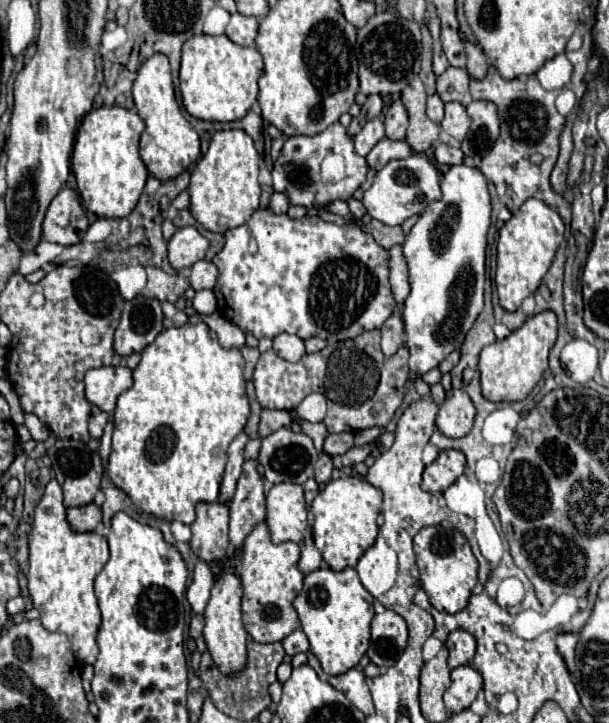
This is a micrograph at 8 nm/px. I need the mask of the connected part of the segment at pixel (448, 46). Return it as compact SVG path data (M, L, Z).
M443 27L441 29L441 43L443 43L443 51L445 51L449 63L453 67L465 67L465 51L463 51L463 43L461 43L457 31Z

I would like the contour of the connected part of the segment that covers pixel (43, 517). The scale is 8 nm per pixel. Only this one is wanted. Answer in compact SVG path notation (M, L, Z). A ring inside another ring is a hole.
M57 479L45 487L41 501L35 507L29 533L29 595L41 613L41 623L49 631L61 631L71 639L71 649L81 663L95 663L97 643L95 635L101 623L97 597L93 593L93 579L109 559L107 539L95 531L75 531L67 521L67 507L63 505L63 491Z

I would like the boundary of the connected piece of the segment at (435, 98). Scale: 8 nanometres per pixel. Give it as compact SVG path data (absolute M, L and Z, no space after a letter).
M431 95L429 99L427 99L427 115L429 115L429 119L433 121L433 123L441 123L441 119L443 119L443 107L445 107L445 103L439 99L439 95Z

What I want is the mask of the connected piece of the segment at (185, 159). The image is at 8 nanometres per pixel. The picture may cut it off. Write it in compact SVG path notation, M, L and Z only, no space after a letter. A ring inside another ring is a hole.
M153 53L139 67L137 79L133 81L133 99L139 117L145 121L145 131L141 135L141 159L149 173L161 181L173 179L179 171L185 171L191 163L199 159L199 135L191 123L181 115L173 93L169 59L163 53Z

